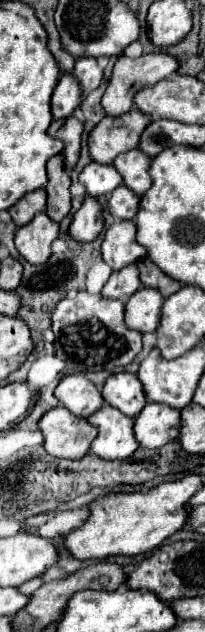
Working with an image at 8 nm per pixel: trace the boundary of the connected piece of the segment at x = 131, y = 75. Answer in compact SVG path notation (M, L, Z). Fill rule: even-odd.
M150 52L150 54L142 54L140 58L132 60L128 56L120 56L114 64L114 72L112 72L112 78L110 78L110 84L104 92L104 98L102 98L102 106L106 110L106 114L110 116L120 116L120 114L126 114L128 110L134 108L134 96L146 88L146 86L152 86L156 84L158 80L164 80L168 76L174 76L180 68L180 62L178 58L170 56L170 54L164 54L164 52ZM130 96L130 100L128 100ZM130 102L130 104L128 104Z

